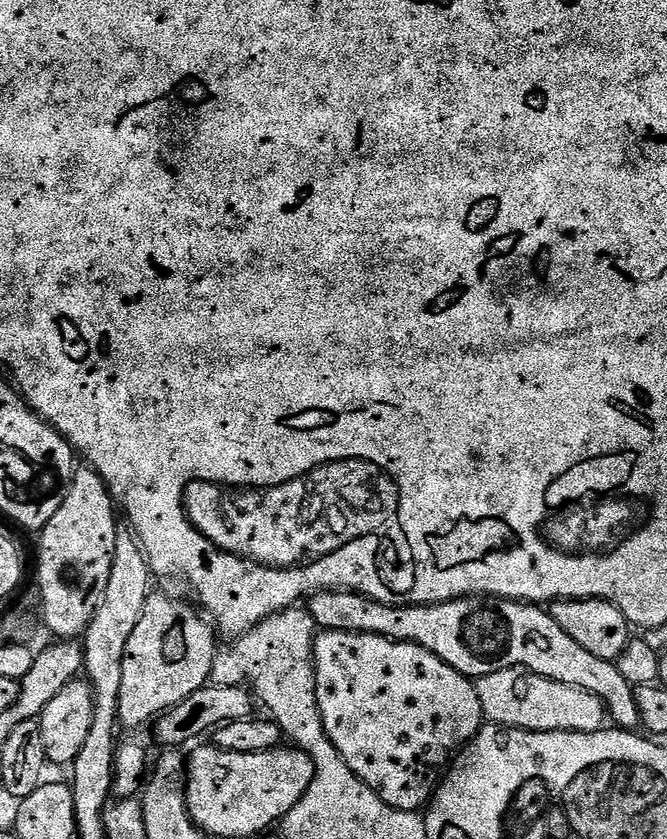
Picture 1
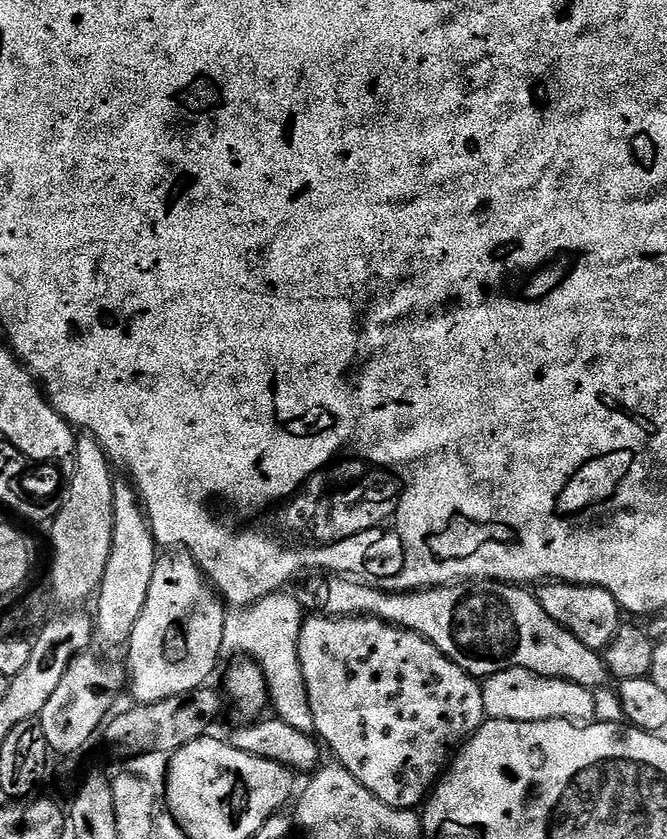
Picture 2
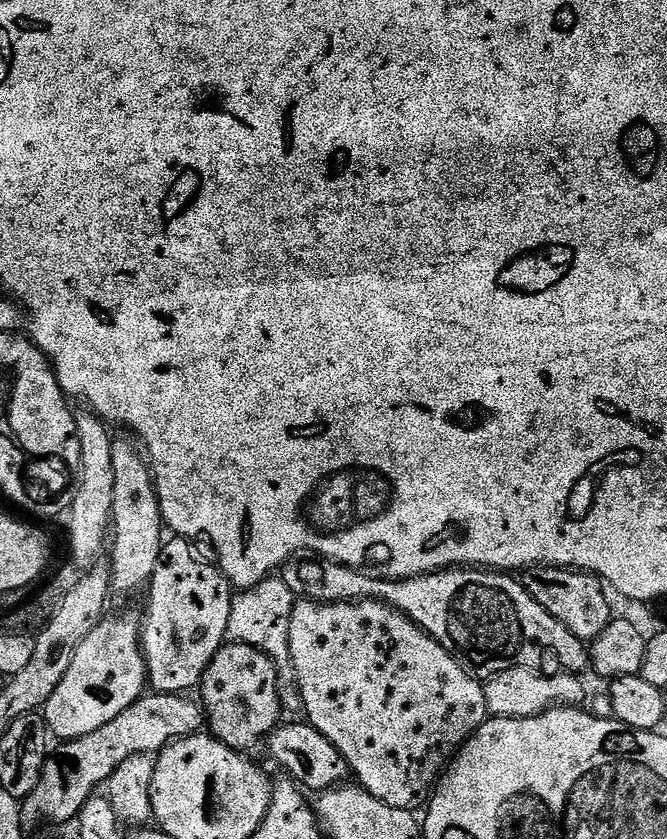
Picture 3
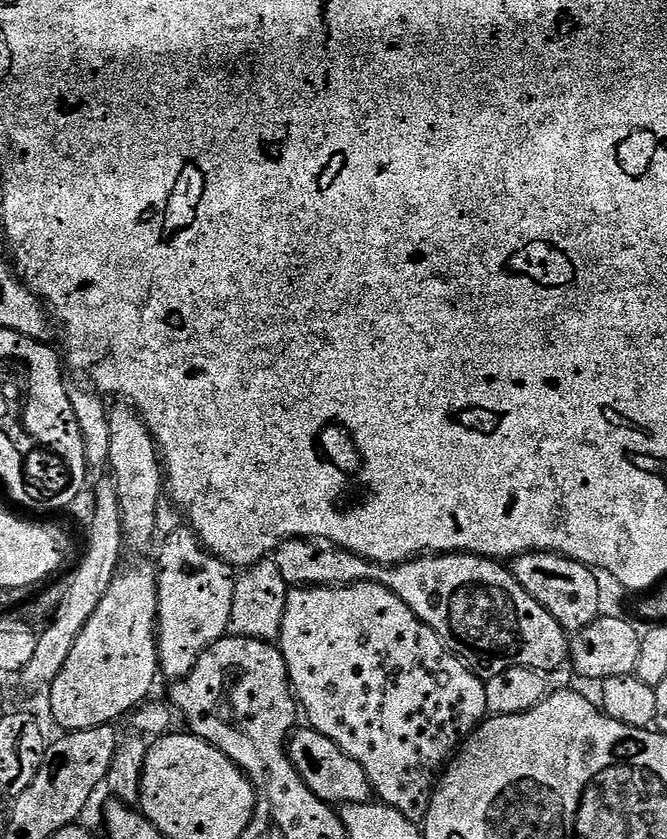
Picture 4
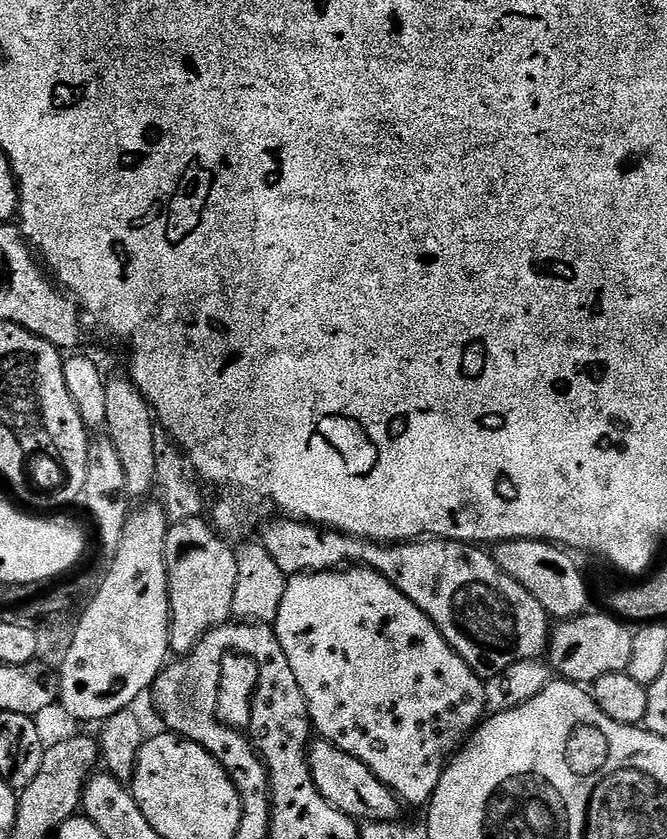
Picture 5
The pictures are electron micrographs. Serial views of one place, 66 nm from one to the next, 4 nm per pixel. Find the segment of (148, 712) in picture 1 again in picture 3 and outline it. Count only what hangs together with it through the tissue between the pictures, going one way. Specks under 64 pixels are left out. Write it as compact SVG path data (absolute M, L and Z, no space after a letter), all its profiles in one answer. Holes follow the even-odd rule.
M168 538L160 549L158 566L152 575L152 582L147 589L148 613L142 616L142 647L144 660L148 664L148 684L157 693L187 693L187 688L195 689L204 671L216 656L219 648L223 648L228 634L230 622L230 606L234 589L232 583L224 577L215 563L207 564L196 557L191 543L183 538Z

